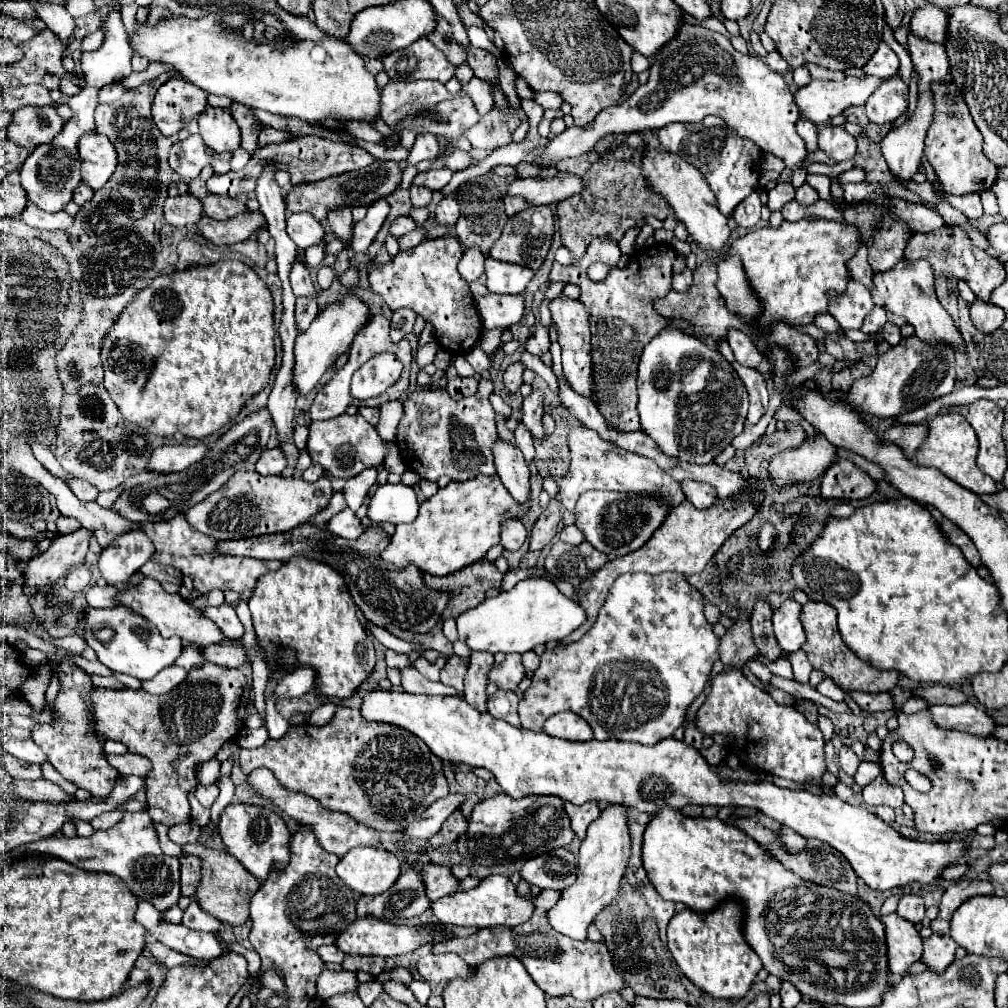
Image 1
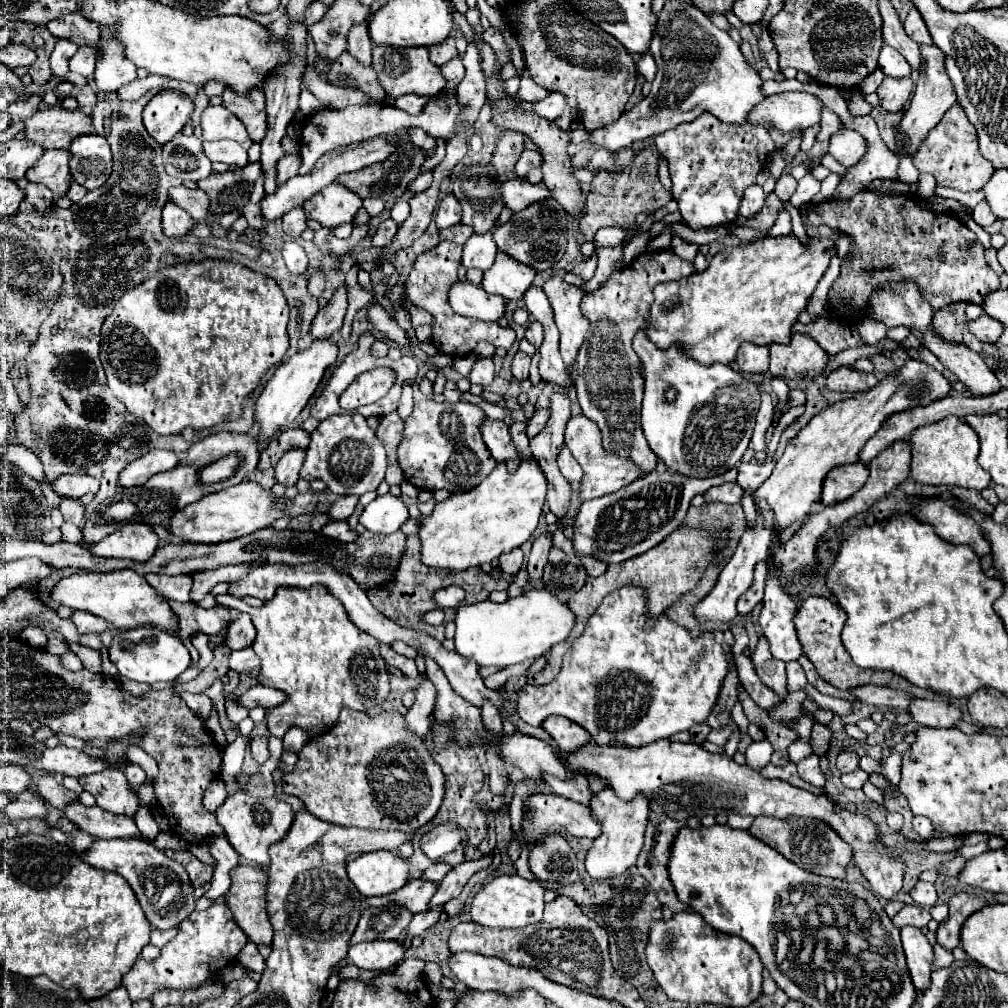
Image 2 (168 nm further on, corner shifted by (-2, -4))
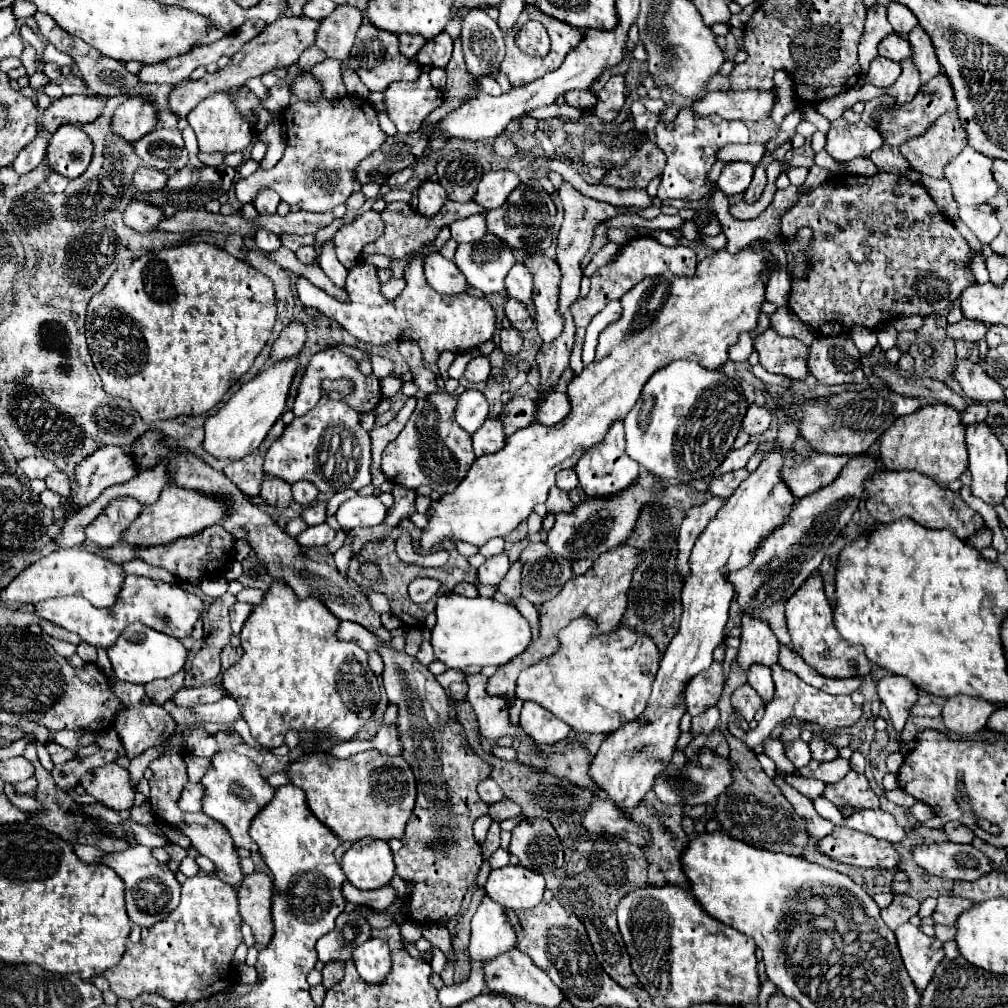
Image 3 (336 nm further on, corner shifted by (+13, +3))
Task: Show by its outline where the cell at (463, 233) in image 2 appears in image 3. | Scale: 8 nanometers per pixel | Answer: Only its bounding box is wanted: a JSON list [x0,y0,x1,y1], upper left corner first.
[360,199,486,259]

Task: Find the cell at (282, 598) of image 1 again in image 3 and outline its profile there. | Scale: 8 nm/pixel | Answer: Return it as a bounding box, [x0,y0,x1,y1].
[222,581,380,749]

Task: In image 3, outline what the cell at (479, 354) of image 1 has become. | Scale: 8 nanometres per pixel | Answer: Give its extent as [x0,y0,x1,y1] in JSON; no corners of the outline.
[464,357,490,383]

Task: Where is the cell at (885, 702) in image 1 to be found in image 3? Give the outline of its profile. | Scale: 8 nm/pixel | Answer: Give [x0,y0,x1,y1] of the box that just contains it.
[730,457,878,647]

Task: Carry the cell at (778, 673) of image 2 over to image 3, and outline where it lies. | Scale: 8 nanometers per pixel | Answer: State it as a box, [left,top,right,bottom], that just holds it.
[748,665,774,701]

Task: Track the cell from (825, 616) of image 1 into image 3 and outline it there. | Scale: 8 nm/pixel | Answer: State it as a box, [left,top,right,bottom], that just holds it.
[786,575,872,679]

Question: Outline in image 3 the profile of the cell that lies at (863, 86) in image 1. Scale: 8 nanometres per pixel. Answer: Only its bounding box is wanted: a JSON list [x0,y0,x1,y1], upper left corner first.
[692,89,776,121]

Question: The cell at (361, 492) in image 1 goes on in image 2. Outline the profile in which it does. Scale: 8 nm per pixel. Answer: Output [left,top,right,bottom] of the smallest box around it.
[325,496,357,520]

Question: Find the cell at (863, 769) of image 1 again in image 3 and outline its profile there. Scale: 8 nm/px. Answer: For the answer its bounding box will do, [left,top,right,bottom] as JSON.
[798,757,850,783]

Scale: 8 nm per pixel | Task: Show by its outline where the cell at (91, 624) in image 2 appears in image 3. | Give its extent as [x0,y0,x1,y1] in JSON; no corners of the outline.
[34,575,204,649]

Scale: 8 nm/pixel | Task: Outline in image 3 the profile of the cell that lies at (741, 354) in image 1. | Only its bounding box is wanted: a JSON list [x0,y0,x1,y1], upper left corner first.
[728,333,754,361]

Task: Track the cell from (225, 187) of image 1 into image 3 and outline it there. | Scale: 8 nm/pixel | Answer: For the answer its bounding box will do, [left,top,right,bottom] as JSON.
[136,165,236,215]

